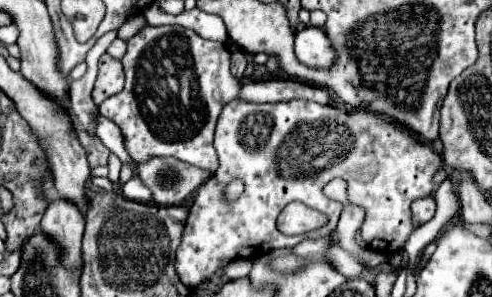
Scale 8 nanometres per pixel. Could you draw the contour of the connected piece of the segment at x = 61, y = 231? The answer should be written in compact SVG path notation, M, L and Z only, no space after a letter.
M55 199L45 209L41 219L41 231L45 231L61 249L63 263L67 269L81 267L81 237L83 237L85 217L77 205L65 199Z

